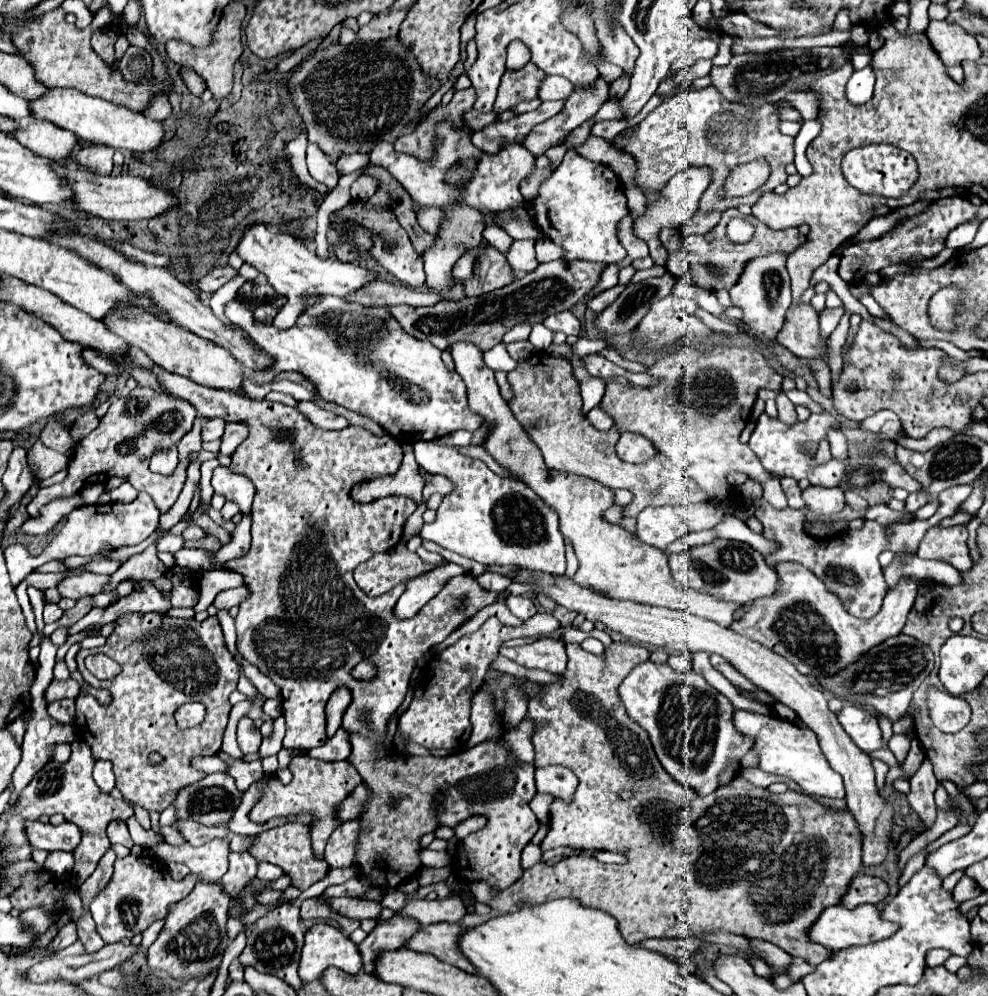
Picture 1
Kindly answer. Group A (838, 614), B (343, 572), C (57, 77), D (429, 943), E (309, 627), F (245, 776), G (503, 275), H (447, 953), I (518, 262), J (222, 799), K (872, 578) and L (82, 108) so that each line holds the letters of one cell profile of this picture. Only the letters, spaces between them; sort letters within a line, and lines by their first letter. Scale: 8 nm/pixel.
A
B E
C
D H
F
G
I
J
K
L

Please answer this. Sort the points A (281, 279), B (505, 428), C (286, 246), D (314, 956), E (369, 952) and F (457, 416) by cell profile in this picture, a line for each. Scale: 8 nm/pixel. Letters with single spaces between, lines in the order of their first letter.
A C
B
D
E
F

